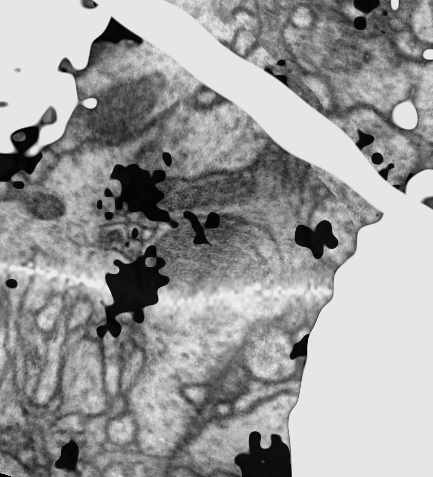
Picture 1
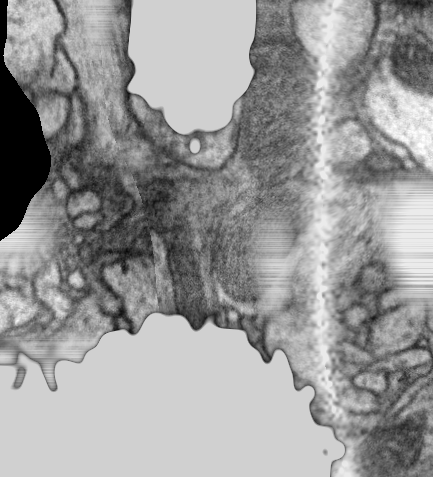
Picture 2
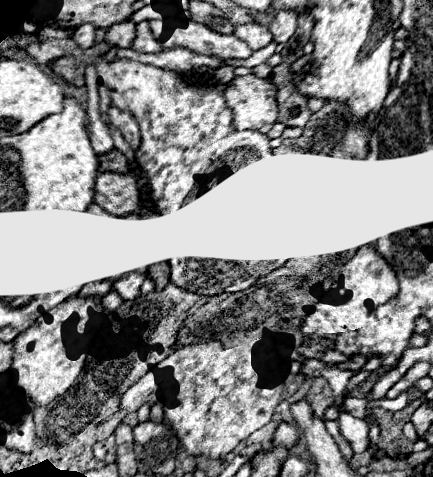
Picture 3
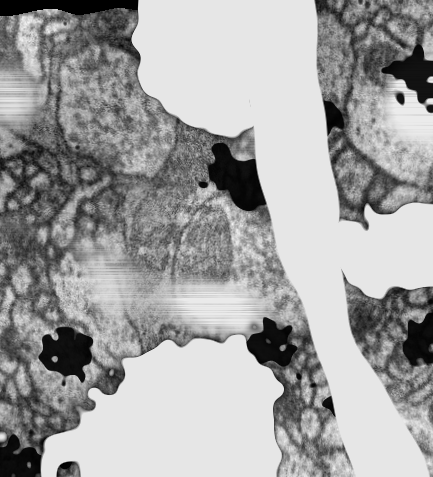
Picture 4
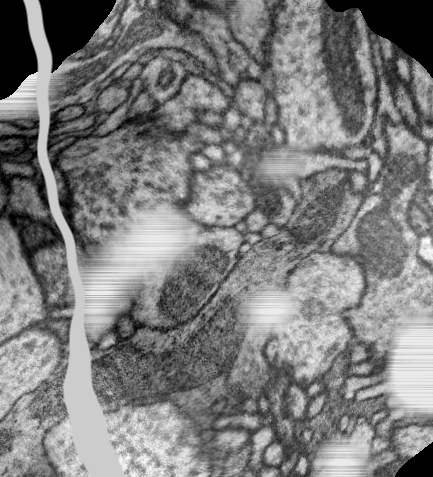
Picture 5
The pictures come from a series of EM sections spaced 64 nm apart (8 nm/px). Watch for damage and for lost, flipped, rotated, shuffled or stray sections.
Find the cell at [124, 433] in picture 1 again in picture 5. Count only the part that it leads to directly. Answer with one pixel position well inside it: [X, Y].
[72, 112]

